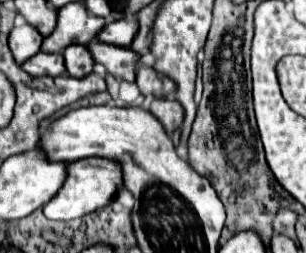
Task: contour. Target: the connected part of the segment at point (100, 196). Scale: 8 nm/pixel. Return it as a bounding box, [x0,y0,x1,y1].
[44,156,124,220]

